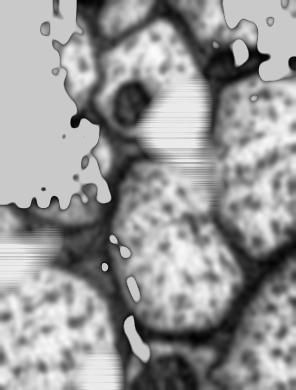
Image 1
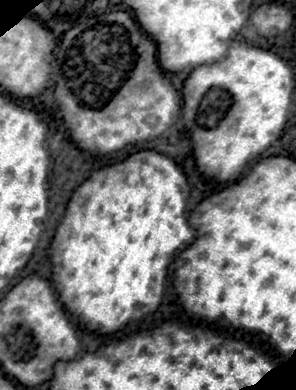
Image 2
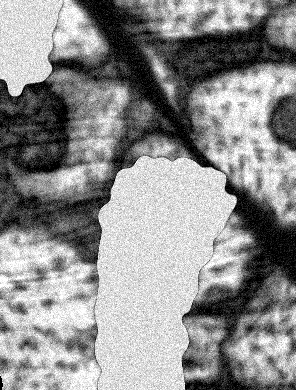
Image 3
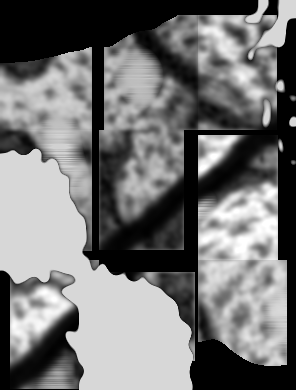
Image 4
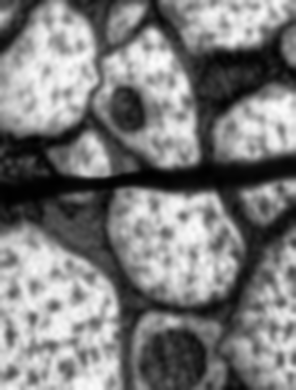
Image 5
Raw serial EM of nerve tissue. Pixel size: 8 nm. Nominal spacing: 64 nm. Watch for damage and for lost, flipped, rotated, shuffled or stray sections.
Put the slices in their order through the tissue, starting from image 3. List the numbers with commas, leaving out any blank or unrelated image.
3, 2, 4, 5, 1

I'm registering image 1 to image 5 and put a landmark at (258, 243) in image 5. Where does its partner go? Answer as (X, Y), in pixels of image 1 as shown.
(253, 271)

